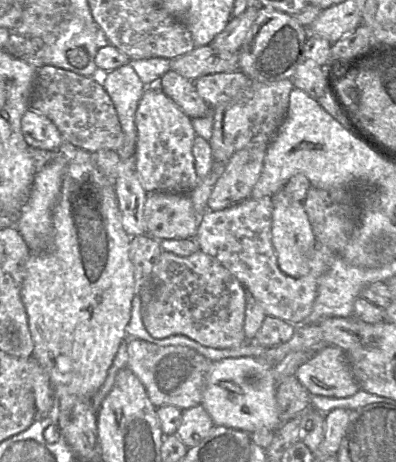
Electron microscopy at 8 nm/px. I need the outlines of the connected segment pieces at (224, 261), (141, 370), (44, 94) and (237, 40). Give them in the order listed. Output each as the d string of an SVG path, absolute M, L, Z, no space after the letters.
M273 197L248 198L240 203L218 211L205 211L195 242L199 249L215 258L245 288L264 309L273 316L300 325L310 315L316 297L317 280L330 267L335 253L317 242L309 261L309 272L294 278L283 273L277 262L272 244Z
M136 338L127 340L127 366L141 381L155 407L172 405L181 410L202 401L212 361L187 346L161 346Z
M45 65L37 70L29 108L49 118L64 136L65 143L96 152L114 150L124 142L124 135L114 104L101 81L93 77Z
M253 5L247 7L239 16L232 17L224 30L216 35L209 45L221 51L238 52L257 17L259 8L259 5Z

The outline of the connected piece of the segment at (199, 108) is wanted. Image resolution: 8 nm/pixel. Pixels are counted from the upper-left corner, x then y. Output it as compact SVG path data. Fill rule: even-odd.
M173 70L161 77L159 88L191 119L205 116L211 108L199 96L193 81Z

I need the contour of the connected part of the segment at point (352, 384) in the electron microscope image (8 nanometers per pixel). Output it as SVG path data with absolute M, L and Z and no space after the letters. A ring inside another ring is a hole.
M326 345L295 373L298 381L310 395L346 398L360 390L347 358L340 347Z

